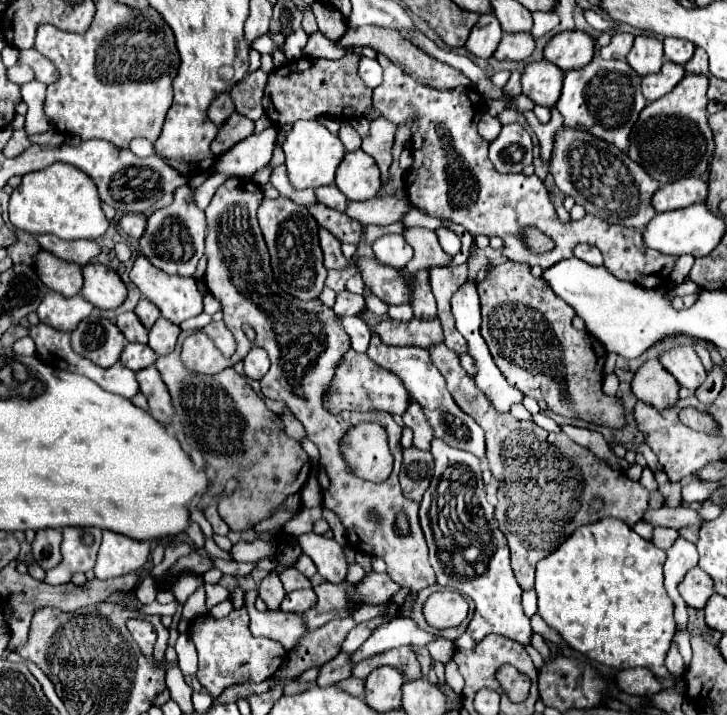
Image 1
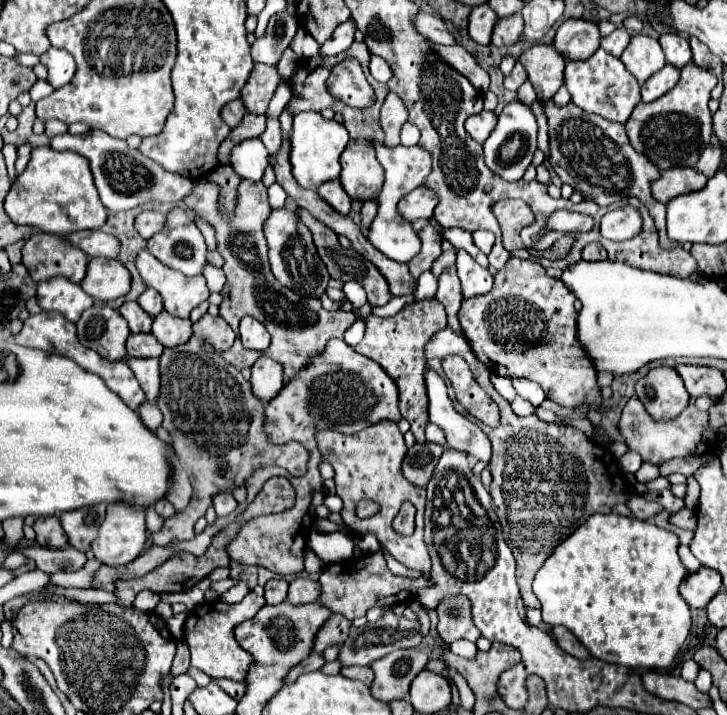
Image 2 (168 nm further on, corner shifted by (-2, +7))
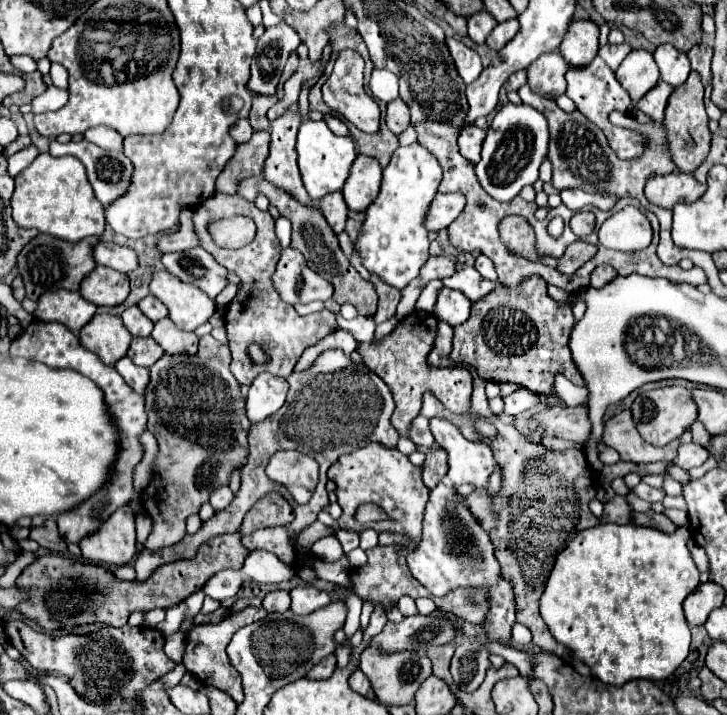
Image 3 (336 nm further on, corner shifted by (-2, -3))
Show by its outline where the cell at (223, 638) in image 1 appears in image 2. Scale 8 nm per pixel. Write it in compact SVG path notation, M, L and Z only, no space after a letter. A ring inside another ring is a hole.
M249 592L237 604L215 600L215 602L203 602L195 610L191 610L185 622L185 636L183 636L183 640L191 650L191 666L205 672L211 680L221 680L221 678L243 680L253 664L253 656L249 656L249 652L245 652L245 648L239 646L233 630L241 622L249 620L263 604L265 604L265 598L257 596L255 592Z

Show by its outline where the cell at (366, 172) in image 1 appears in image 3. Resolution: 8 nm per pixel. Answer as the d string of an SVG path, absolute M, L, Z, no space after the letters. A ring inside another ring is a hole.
M357 156L353 162L353 170L343 186L343 196L349 210L365 212L379 194L381 186L381 166L371 156Z

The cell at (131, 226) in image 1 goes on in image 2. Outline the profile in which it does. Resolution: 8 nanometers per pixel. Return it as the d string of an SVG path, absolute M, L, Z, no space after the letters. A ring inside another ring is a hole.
M143 210L139 212L139 216L135 218L135 228L141 234L141 238L149 240L155 232L159 232L165 224L165 214L155 212L155 210Z

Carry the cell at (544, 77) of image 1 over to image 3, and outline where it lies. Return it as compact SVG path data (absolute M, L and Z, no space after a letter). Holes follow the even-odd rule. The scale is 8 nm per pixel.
M559 52L543 54L533 66L529 66L529 86L535 94L541 94L545 98L557 98L565 94L565 72L569 70L569 64Z

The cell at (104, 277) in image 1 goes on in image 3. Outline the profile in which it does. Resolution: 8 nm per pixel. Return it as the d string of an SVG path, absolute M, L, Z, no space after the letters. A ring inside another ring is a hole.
M97 266L79 290L89 302L97 306L119 306L129 296L129 278L105 266Z

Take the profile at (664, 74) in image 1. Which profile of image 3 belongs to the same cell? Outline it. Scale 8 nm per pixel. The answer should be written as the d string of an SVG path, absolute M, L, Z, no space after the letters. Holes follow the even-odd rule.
M659 82L653 90L649 90L639 102L637 102L637 110L645 112L653 122L663 122L663 112L667 106L667 98L671 96L673 86L669 86L667 82Z

